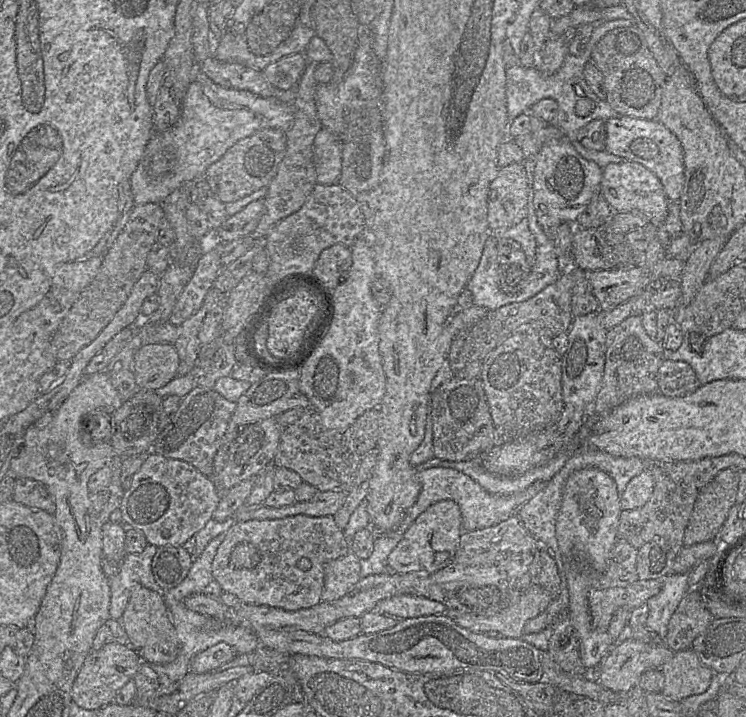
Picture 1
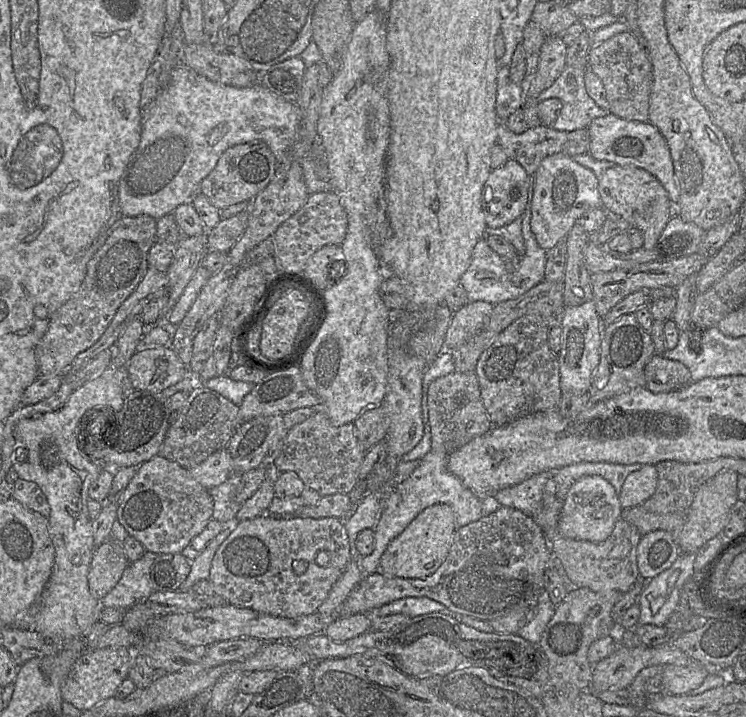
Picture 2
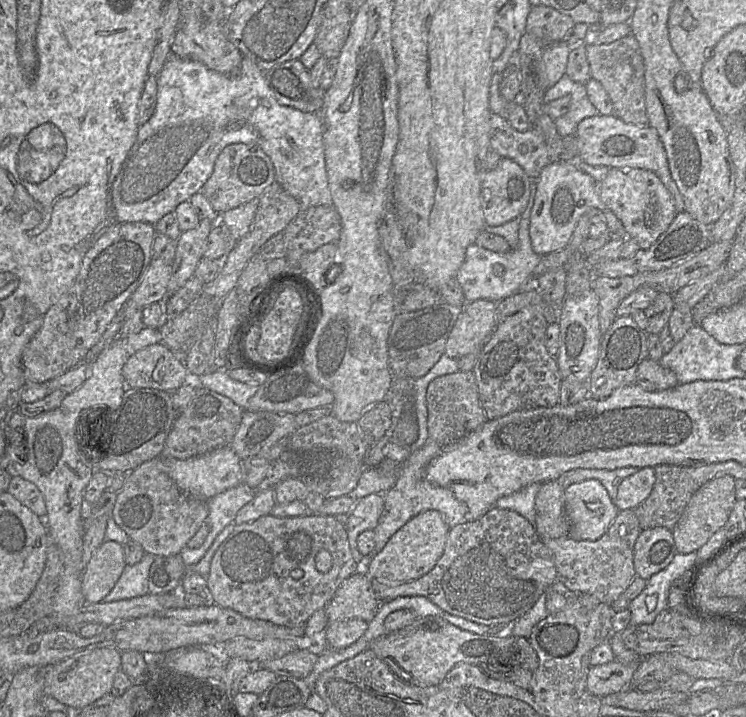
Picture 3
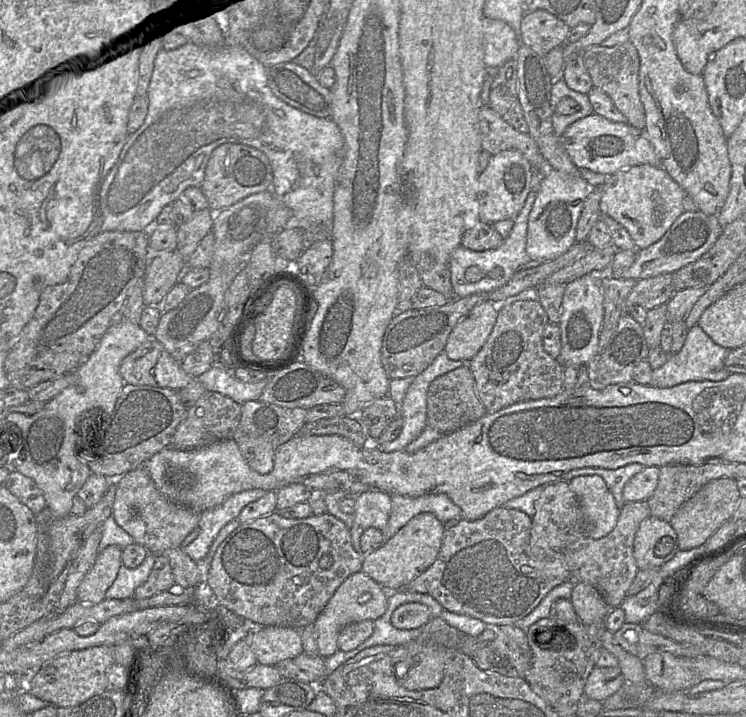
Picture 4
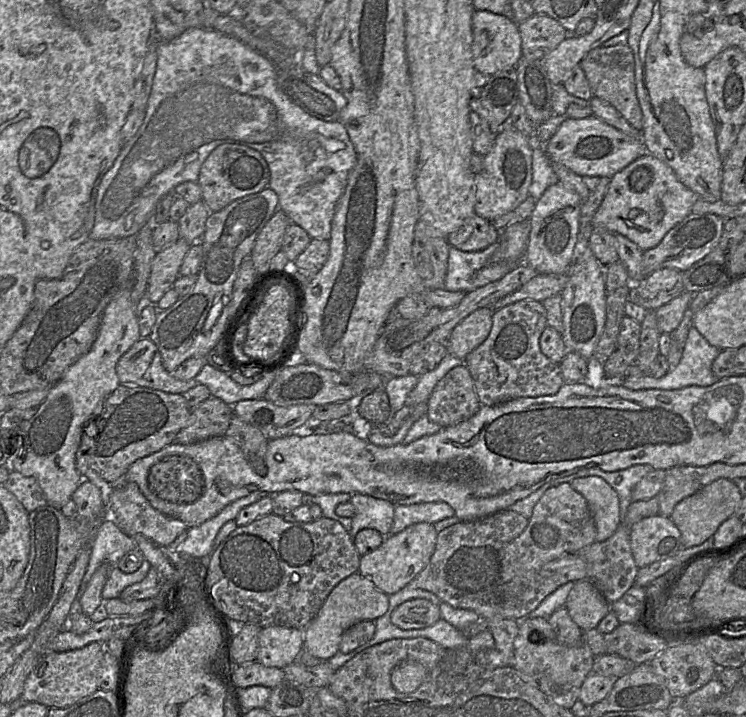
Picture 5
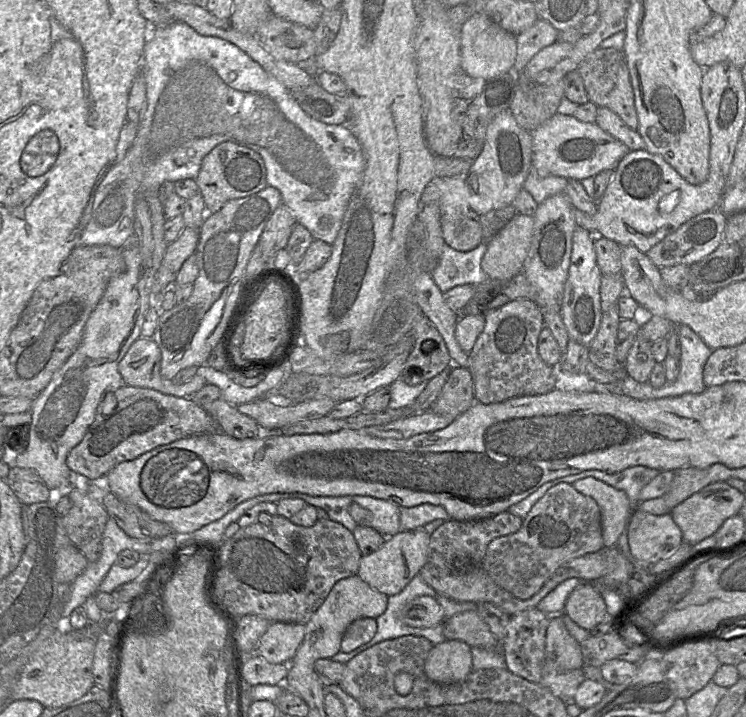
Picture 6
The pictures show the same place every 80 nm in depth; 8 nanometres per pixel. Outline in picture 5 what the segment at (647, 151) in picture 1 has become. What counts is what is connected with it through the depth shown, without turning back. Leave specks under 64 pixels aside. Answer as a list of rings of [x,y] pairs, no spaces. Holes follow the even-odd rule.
[[[593,115],[583,119],[567,118],[543,149],[551,162],[560,163],[581,177],[611,178],[647,153],[641,134],[640,137],[628,136]]]

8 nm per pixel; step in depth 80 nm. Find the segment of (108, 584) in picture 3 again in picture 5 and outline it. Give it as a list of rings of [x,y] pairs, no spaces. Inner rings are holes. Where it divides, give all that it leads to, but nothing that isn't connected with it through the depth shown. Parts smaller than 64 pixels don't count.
[[[109,563],[102,564],[92,575],[79,599],[82,612],[87,614],[93,622],[109,617],[107,614],[101,612],[101,592],[112,568],[113,566]]]

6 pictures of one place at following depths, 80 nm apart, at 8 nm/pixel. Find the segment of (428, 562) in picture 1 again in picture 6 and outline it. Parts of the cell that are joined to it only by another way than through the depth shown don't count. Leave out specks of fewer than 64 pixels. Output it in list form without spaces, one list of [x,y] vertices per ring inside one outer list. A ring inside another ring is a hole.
[[[424,528],[402,531],[387,537],[380,549],[370,555],[362,556],[358,576],[373,589],[388,597],[400,593],[426,564],[430,538],[431,535]]]

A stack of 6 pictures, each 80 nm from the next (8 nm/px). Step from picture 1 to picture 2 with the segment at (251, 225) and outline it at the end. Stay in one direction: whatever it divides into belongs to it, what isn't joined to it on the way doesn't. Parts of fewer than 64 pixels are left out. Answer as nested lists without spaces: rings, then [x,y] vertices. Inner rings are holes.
[[[248,211],[222,219],[217,226],[207,230],[207,252],[228,252],[243,235],[249,219]]]

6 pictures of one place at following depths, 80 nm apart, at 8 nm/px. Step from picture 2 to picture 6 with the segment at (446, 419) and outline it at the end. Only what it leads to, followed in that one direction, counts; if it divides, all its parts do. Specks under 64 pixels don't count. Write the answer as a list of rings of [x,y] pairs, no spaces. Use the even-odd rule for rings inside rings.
[[[453,366],[430,411],[455,420],[474,403],[474,386],[470,371],[468,368]]]

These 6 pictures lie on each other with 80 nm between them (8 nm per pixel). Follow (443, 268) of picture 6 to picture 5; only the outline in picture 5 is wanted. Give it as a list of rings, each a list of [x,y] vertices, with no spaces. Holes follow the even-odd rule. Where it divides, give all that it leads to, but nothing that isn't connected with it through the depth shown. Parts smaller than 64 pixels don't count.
[[[497,242],[483,250],[472,252],[464,252],[450,246],[444,289],[447,291],[460,291],[468,293],[504,277],[511,271],[514,265],[511,263],[492,263],[491,258],[496,249]]]

